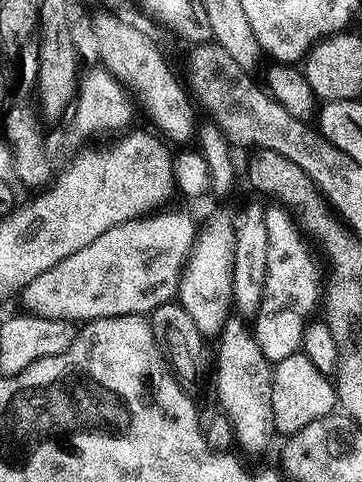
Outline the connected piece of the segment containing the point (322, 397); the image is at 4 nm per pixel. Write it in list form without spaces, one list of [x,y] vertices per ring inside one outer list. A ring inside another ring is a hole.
[[[305,353],[286,356],[284,360],[273,363],[272,369],[272,420],[279,435],[299,434],[312,424],[312,420],[335,413],[339,405],[337,389],[326,374],[317,371]]]

